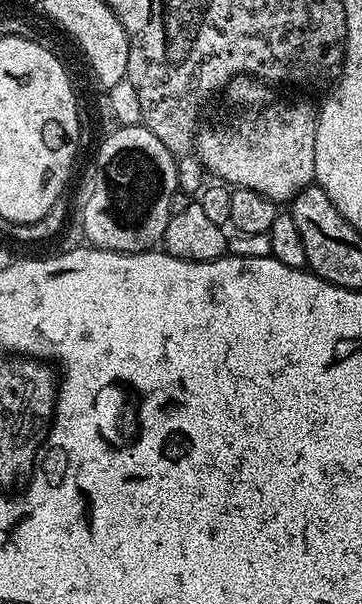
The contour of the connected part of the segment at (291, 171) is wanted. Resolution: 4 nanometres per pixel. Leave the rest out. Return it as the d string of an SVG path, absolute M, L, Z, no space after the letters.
M239 77L230 82L228 94L230 99L238 107L243 107L243 111L238 115L238 123L222 123L219 127L210 127L207 129L199 130L196 136L196 155L200 160L203 168L207 172L210 171L215 175L215 180L221 181L226 185L233 185L234 187L247 187L256 193L260 193L264 197L268 197L273 203L279 205L289 204L296 196L301 193L306 187L314 183L314 166L316 165L316 129L318 128L318 112L317 106L310 107L306 103L270 103L274 99L274 95L270 91L271 88L265 82L259 81L253 77Z

